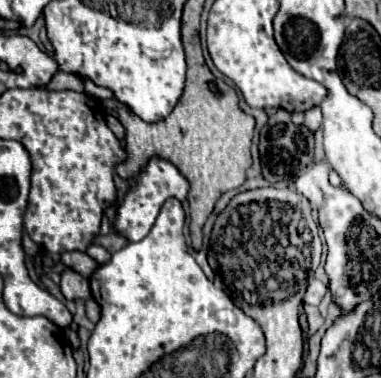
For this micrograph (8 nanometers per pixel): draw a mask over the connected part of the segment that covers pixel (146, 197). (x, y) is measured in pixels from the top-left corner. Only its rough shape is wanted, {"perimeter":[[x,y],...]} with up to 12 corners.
{"perimeter":[[152,157],[118,205],[114,231],[144,239],[170,197],[190,185],[168,159]]}

